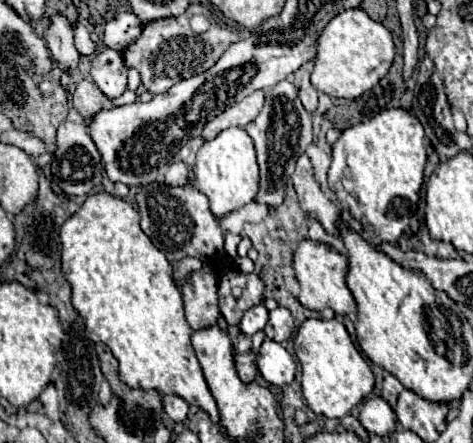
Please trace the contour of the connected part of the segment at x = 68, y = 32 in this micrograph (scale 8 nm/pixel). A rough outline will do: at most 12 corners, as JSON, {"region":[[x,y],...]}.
{"region":[[53,16],[45,42],[53,60],[77,70],[81,54],[65,16]]}

